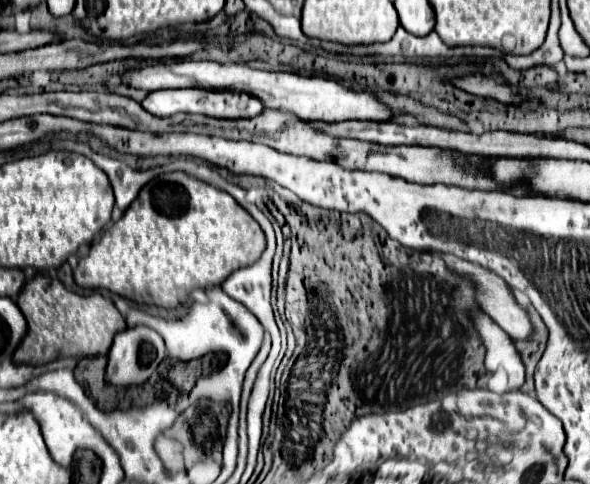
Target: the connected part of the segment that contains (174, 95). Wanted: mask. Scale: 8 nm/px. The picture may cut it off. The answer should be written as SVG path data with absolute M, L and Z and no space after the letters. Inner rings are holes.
M163 89L149 93L141 107L155 115L155 117L171 117L175 113L189 113L189 115L207 115L215 119L243 119L243 117L255 117L263 111L263 103L255 99L253 95L243 95L235 91L205 91L205 89Z

